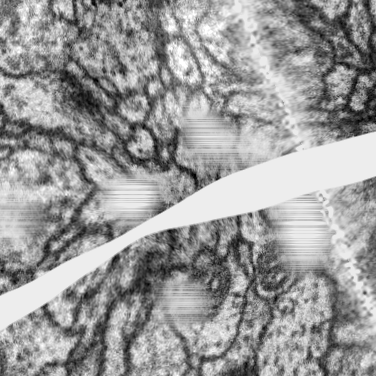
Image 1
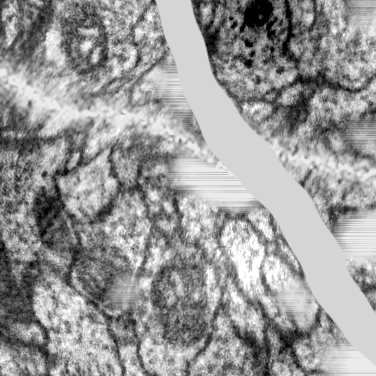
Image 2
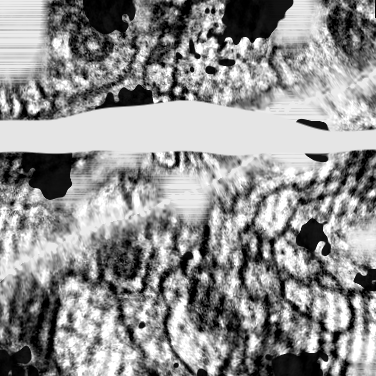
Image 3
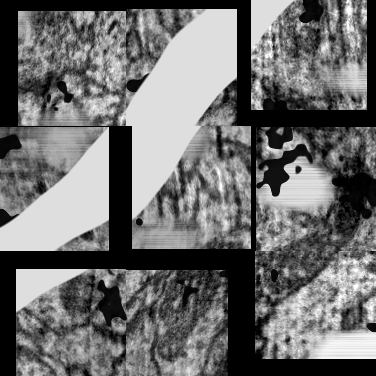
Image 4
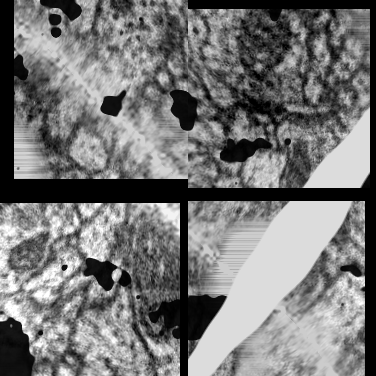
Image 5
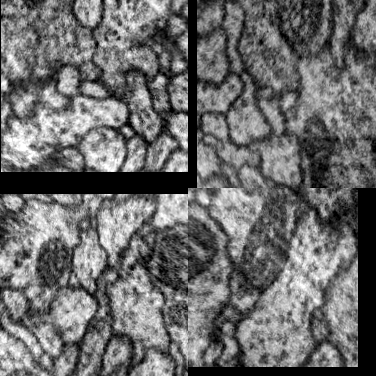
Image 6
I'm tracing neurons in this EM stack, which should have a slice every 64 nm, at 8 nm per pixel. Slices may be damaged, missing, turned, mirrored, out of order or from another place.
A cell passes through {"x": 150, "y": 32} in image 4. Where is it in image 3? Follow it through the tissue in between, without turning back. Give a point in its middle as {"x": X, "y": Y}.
{"x": 160, "y": 78}

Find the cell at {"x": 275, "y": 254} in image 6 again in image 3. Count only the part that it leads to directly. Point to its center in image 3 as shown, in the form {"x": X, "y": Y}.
{"x": 123, "y": 262}

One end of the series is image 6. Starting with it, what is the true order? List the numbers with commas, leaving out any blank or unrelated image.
6, 4, 5, 2, 1, 3

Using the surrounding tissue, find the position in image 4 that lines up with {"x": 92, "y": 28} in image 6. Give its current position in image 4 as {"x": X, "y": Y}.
{"x": 91, "y": 20}

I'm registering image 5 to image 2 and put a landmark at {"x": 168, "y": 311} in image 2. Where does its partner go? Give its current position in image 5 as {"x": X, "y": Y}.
{"x": 168, "y": 296}

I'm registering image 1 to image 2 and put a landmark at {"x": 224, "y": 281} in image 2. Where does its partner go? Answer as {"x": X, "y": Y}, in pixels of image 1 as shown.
{"x": 166, "y": 267}

